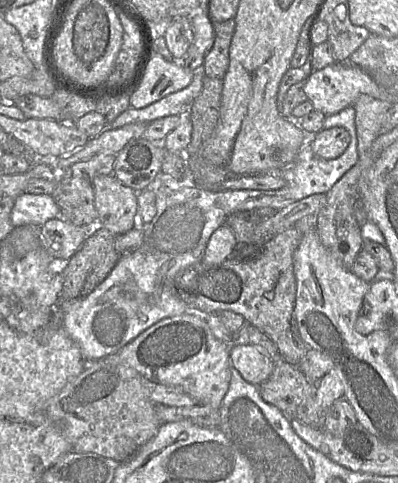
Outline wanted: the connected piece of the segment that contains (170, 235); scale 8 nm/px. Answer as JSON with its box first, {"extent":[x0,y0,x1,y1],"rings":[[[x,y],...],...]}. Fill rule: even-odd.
{"extent":[58,106,359,361],"rings":[[[348,106],[324,119],[322,129],[339,126],[350,134],[348,147],[335,159],[315,155],[311,143],[317,133],[303,129],[304,137],[295,162],[281,171],[286,185],[278,190],[210,191],[197,185],[182,186],[172,176],[160,172],[152,187],[156,194],[156,214],[149,224],[142,225],[142,245],[121,256],[108,276],[90,294],[58,301],[64,328],[80,348],[84,359],[97,361],[116,354],[160,320],[194,312],[179,297],[174,281],[185,269],[202,261],[210,236],[229,215],[266,207],[274,207],[278,211],[310,195],[327,193],[359,159],[355,116],[354,107]]]}

